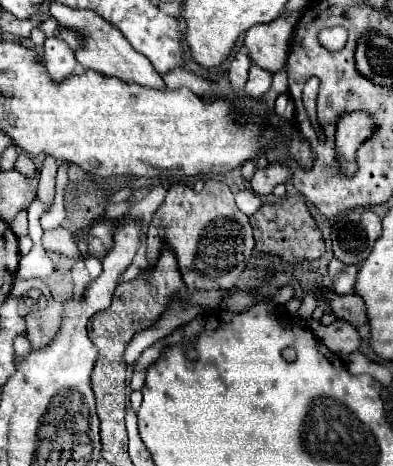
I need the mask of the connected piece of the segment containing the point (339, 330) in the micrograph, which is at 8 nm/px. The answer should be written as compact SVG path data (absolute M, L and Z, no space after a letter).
M310 320L308 326L332 352L340 356L348 356L362 346L358 330L352 324L346 324L344 320L336 320L328 326L324 326L320 320Z

